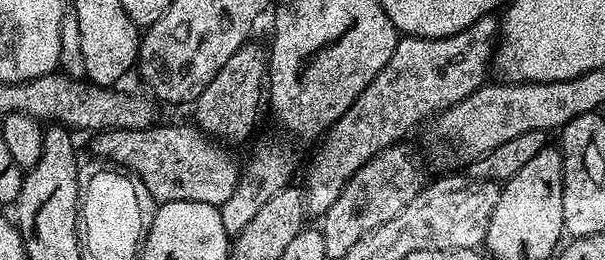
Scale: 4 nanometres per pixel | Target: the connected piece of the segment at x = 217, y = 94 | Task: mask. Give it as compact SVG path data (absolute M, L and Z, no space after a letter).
M248 40L239 50L229 57L225 66L210 80L198 98L193 102L195 108L194 125L204 134L220 143L243 142L251 134L251 125L255 122L255 113L259 110L259 93L264 93L265 79L269 74L269 54Z

